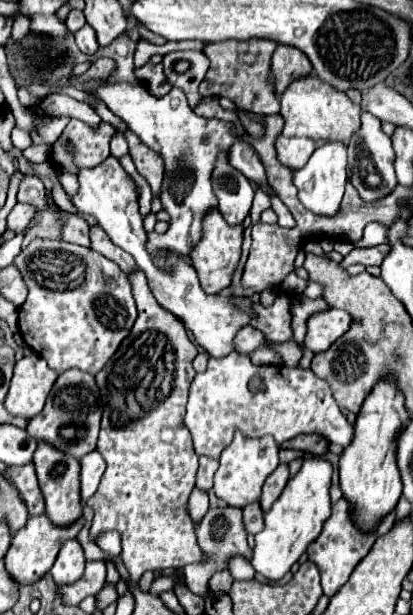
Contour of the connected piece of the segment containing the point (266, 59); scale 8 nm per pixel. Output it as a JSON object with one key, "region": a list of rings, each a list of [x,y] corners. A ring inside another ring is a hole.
{"region":[[[226,40],[206,46],[204,54],[210,58],[210,70],[200,84],[200,96],[224,96],[248,112],[278,114],[280,102],[270,80],[270,58],[276,46],[270,40]]]}

